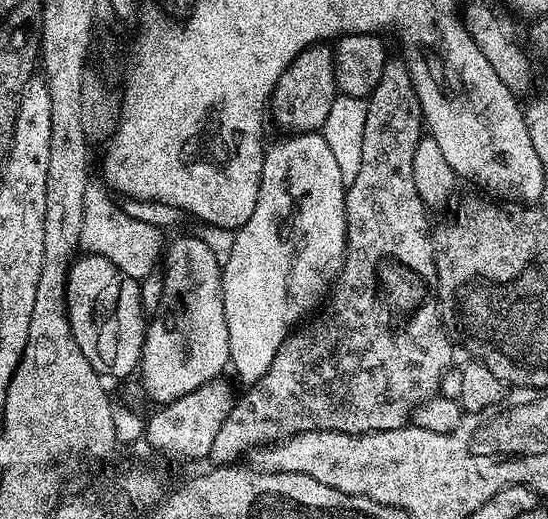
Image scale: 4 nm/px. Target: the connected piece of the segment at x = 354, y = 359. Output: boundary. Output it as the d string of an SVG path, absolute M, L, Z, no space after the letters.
M389 56L382 79L378 79L378 87L374 87L367 103L358 175L347 182L344 194L344 266L326 304L319 310L320 317L313 316L303 327L289 333L266 375L235 398L226 423L222 423L214 447L208 452L216 465L239 462L253 449L306 431L377 433L403 429L420 404L441 392L441 381L451 366L448 364L452 361L452 341L434 292L436 253L432 249L430 225L428 229L430 210L418 195L418 187L414 187L414 147L420 142L425 123L403 56Z

